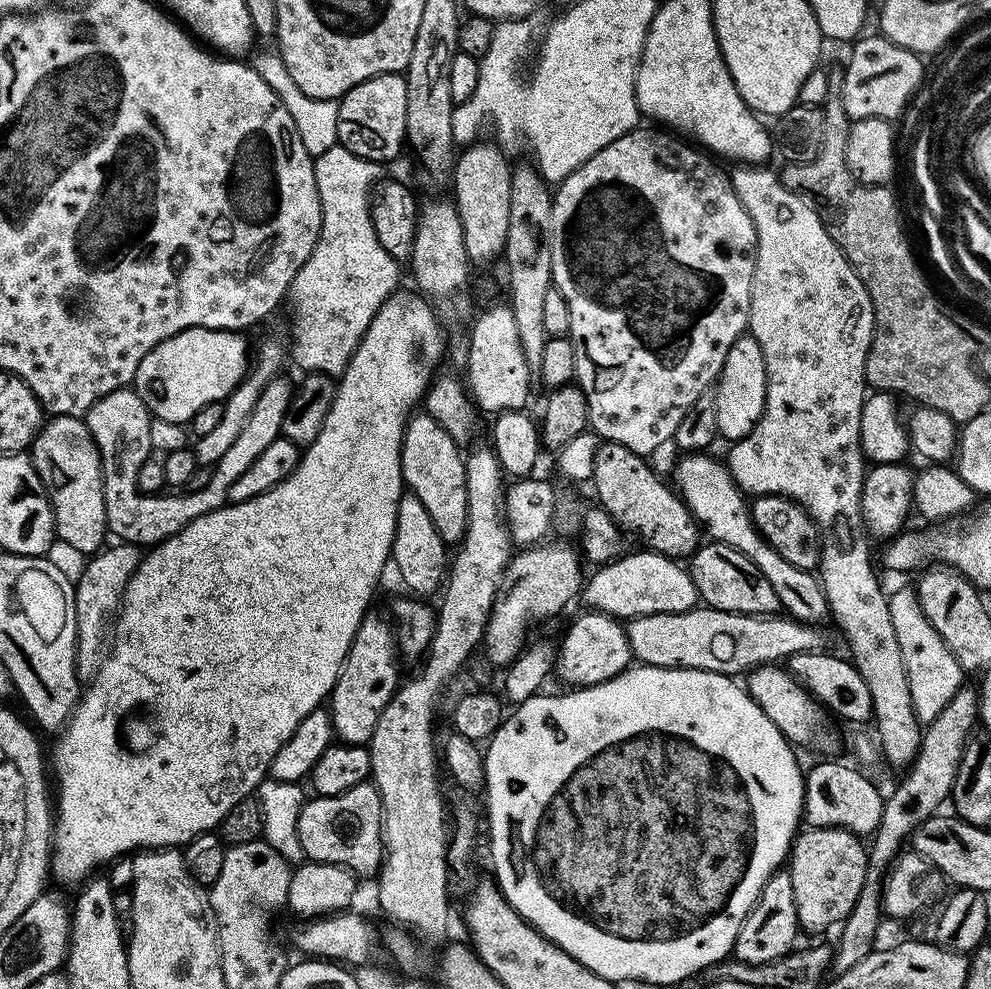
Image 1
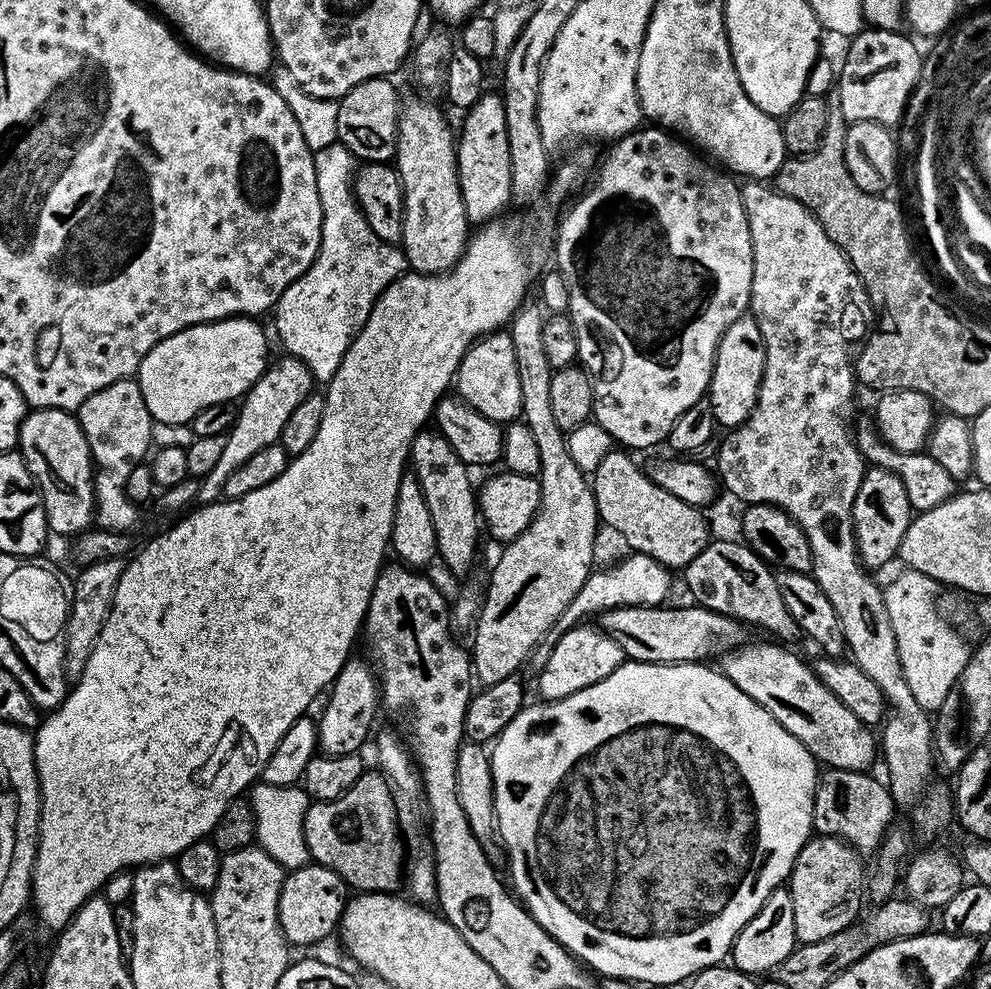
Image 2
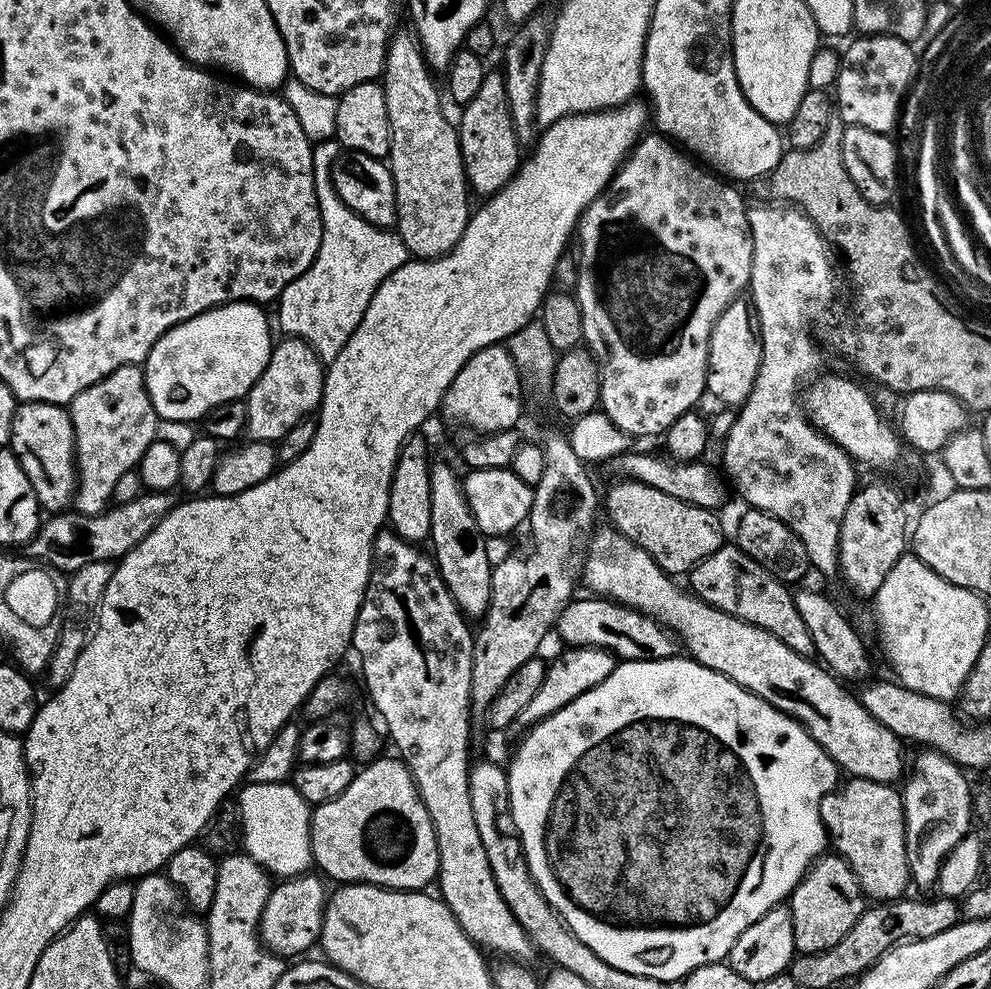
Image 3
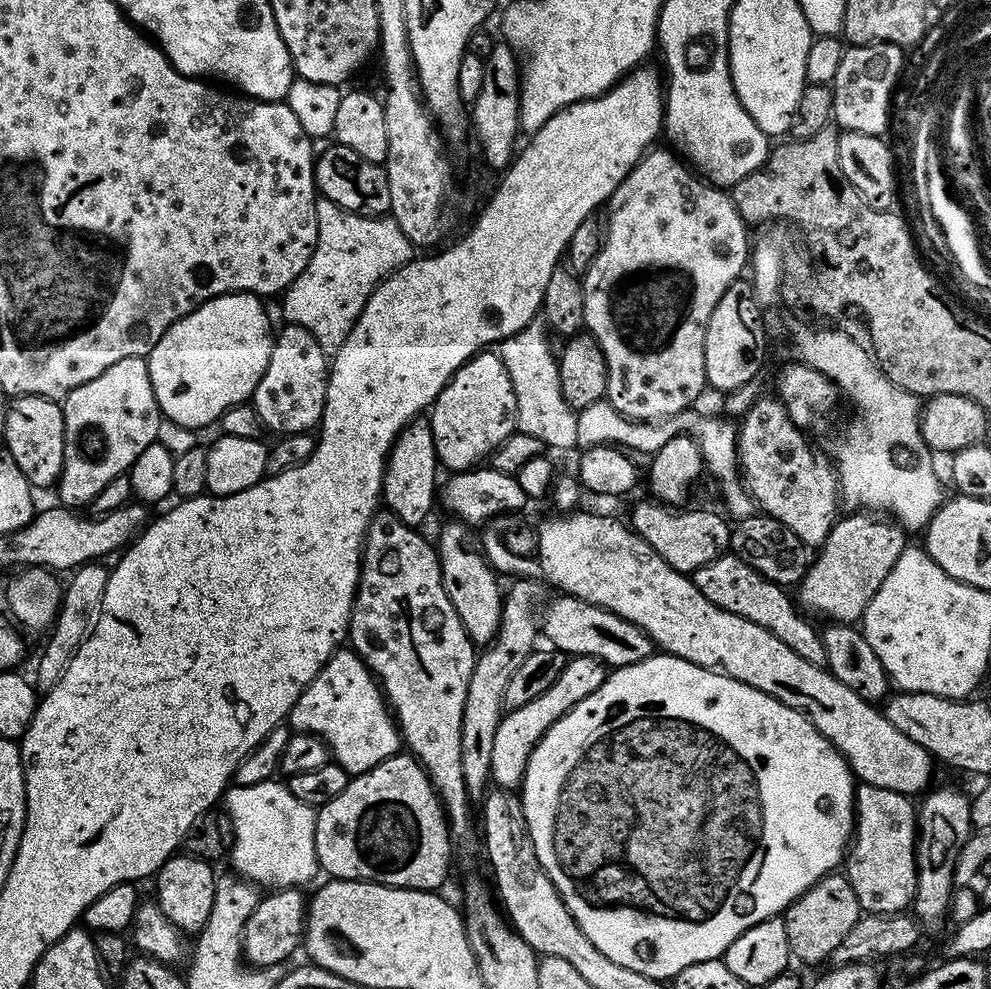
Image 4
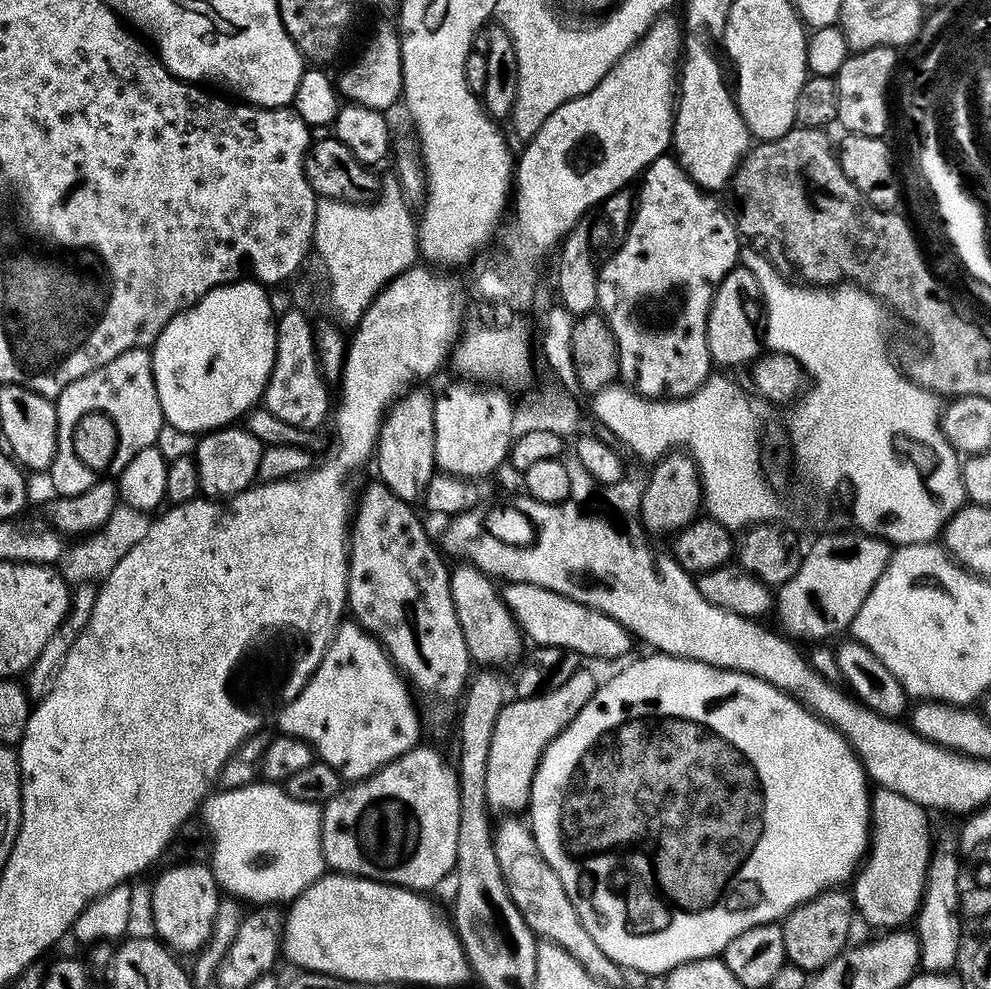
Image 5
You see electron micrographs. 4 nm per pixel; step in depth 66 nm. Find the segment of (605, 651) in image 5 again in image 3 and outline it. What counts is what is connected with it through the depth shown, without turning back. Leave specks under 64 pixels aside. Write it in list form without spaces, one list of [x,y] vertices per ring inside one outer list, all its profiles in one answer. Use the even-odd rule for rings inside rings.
[[[573,598],[568,601],[568,605],[562,610],[560,619],[557,620],[555,631],[560,632],[560,636],[565,641],[565,645],[573,648],[601,648],[611,652],[613,656],[621,661],[625,660],[671,660],[677,655],[678,640],[671,628],[664,627],[654,618],[642,614],[633,608],[627,608],[625,604],[618,604],[614,600],[607,598],[588,598],[592,600],[579,600]]]

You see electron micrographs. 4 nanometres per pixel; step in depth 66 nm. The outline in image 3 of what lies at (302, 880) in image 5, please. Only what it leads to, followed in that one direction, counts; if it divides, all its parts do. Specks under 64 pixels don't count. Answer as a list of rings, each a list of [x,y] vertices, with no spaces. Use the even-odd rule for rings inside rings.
[[[291,782],[283,784],[245,783],[238,792],[242,848],[269,874],[276,878],[298,876],[309,871],[312,859],[310,806],[294,790]]]

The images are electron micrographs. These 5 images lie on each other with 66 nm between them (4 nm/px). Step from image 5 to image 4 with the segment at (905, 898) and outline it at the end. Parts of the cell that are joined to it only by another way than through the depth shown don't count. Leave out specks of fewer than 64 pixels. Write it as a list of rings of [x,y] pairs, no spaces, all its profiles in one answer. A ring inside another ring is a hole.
[[[860,784],[854,792],[854,835],[846,855],[846,875],[854,894],[858,894],[860,911],[871,915],[903,913],[916,893],[916,809],[915,803],[901,792],[882,790],[882,786]]]

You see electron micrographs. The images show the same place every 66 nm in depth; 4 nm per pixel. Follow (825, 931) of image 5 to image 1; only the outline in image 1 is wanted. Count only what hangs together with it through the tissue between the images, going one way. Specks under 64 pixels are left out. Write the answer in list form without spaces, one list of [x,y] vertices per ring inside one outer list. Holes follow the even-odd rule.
[[[805,827],[793,839],[790,875],[796,895],[796,923],[808,932],[824,932],[831,924],[844,922],[866,878],[868,851],[861,837],[846,828]]]

